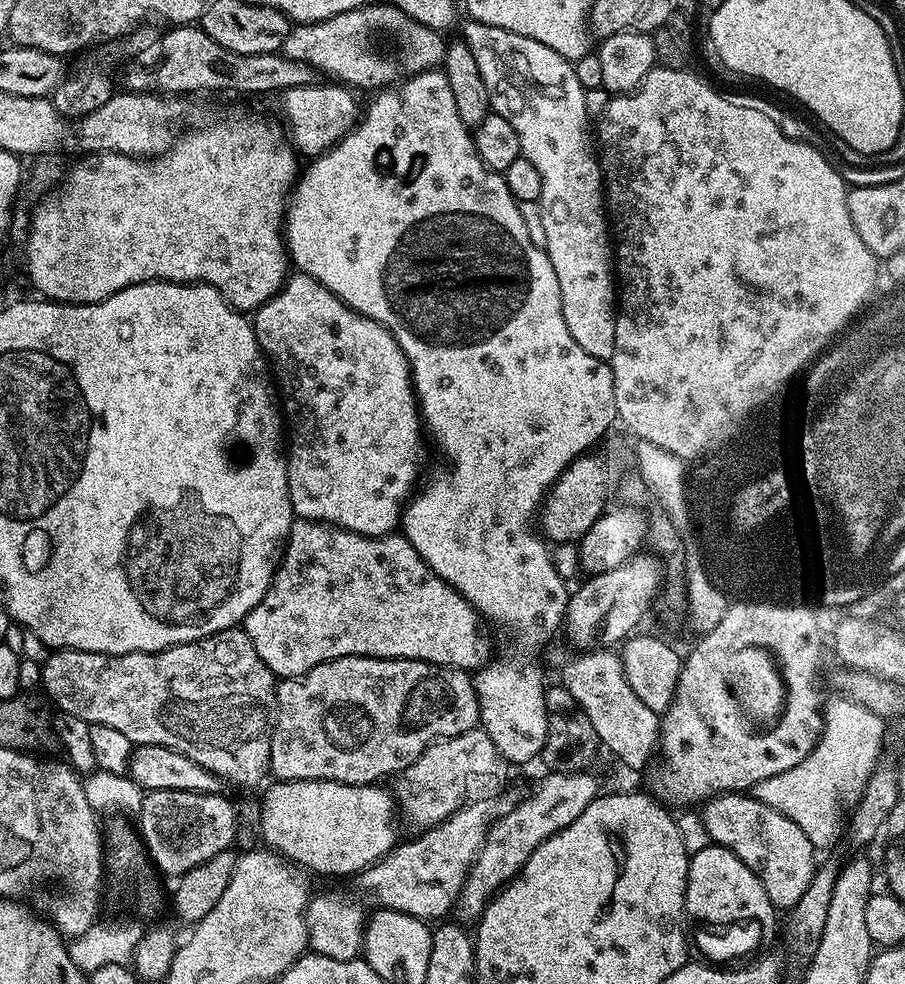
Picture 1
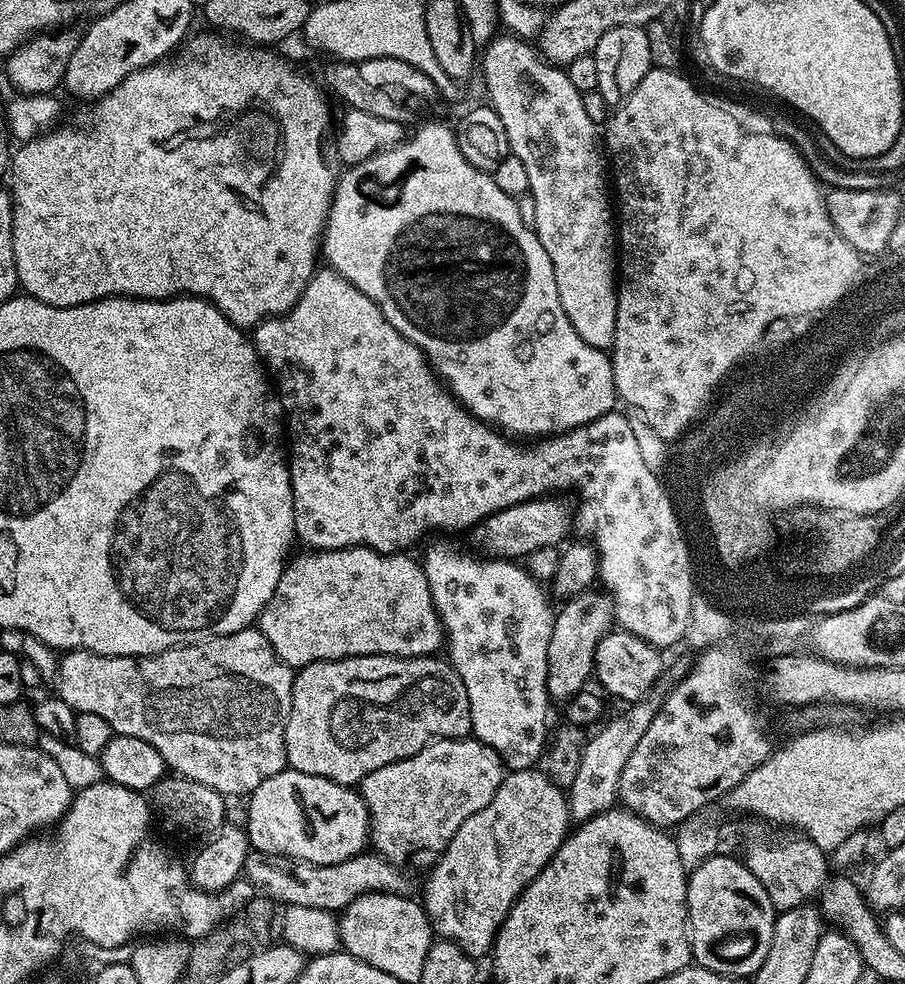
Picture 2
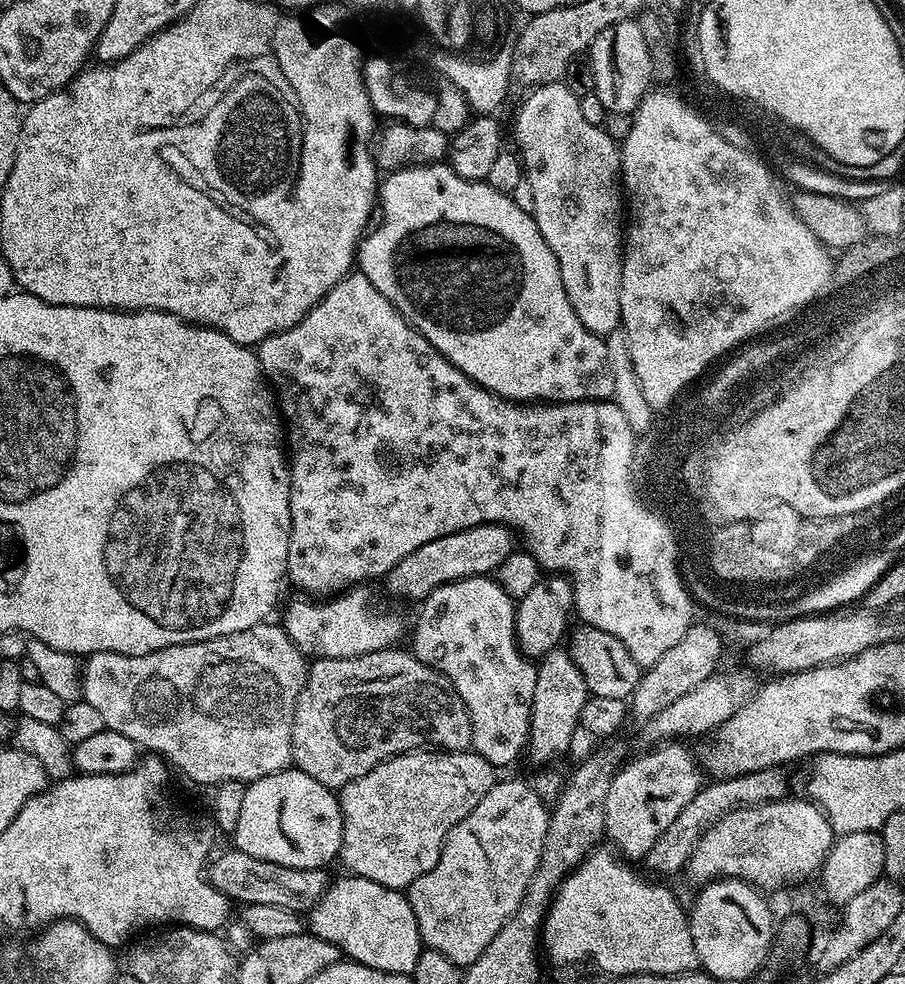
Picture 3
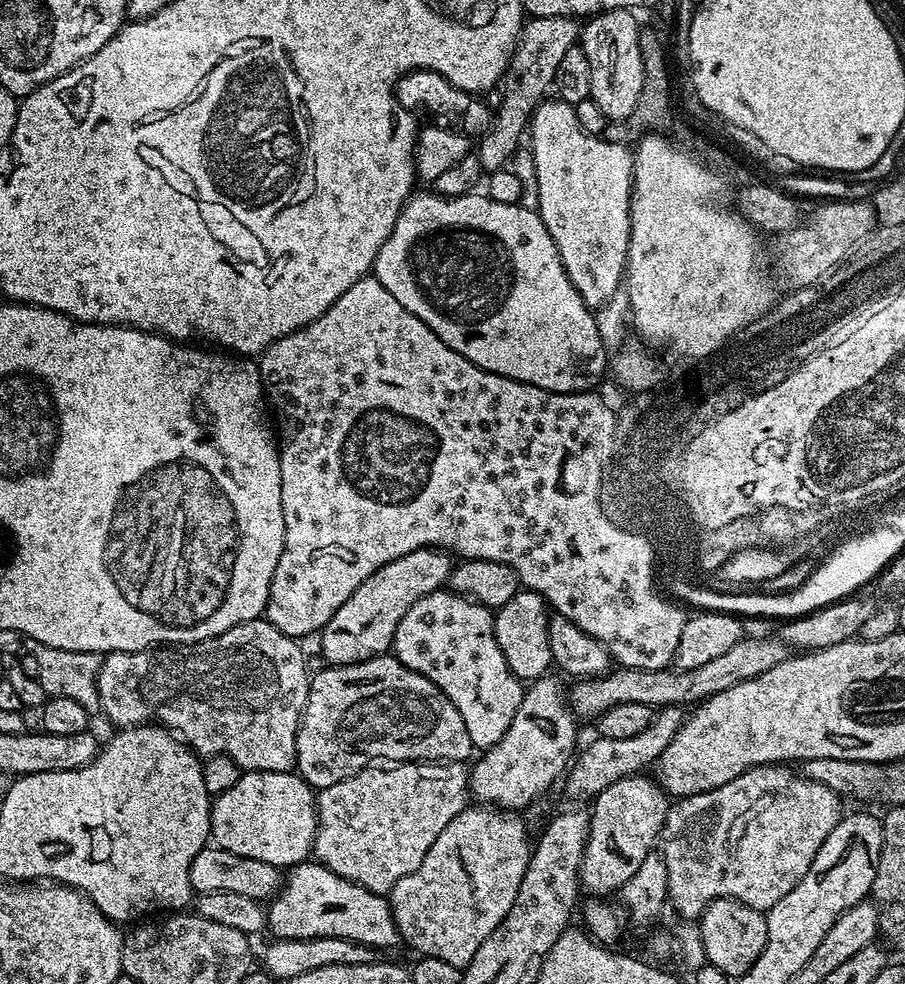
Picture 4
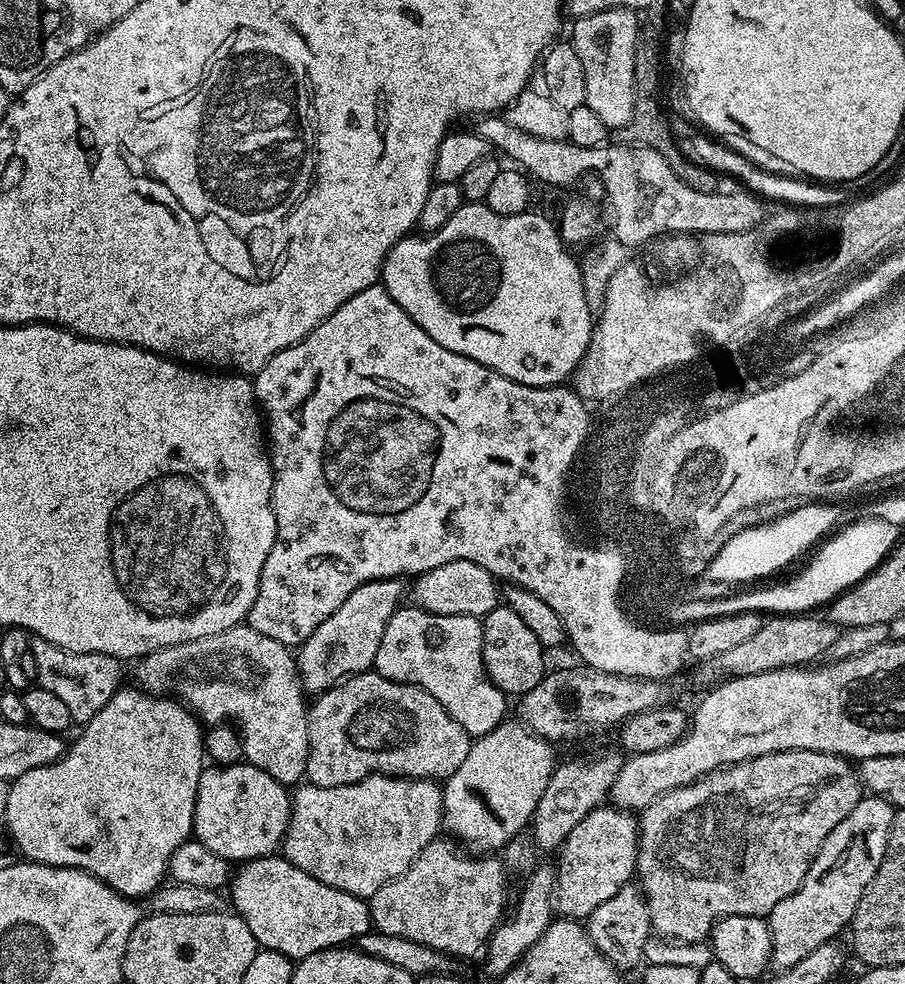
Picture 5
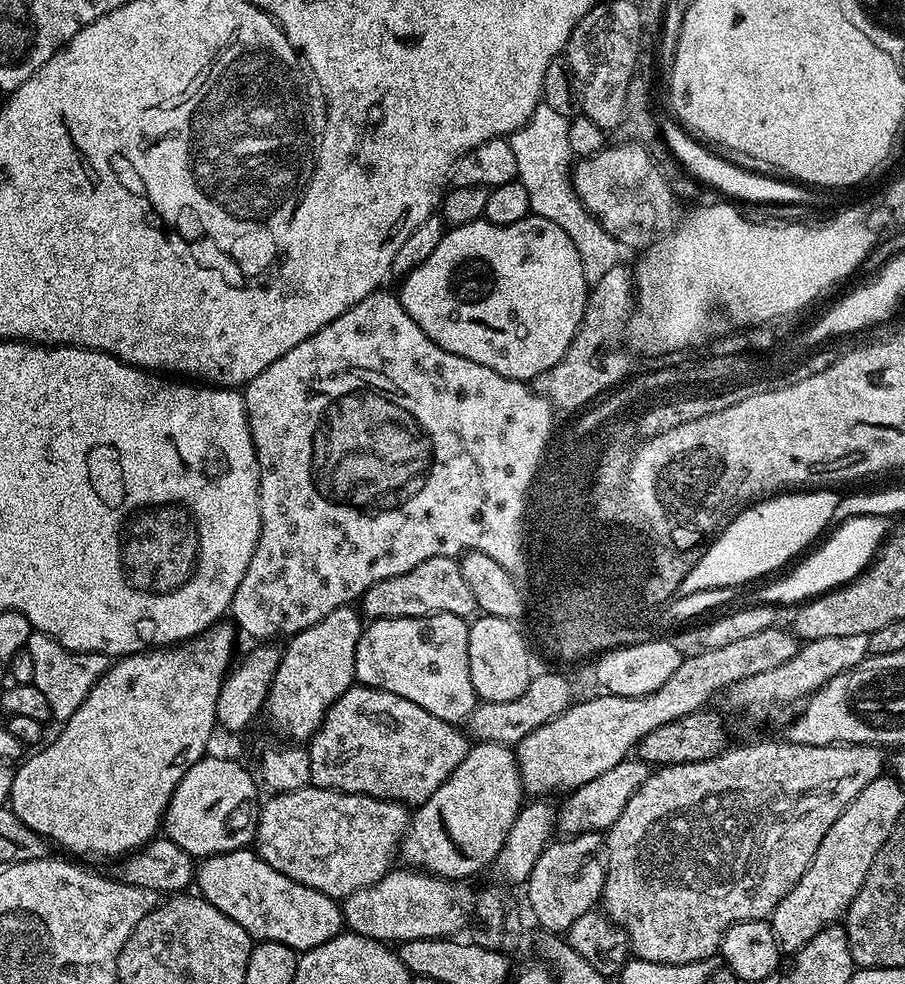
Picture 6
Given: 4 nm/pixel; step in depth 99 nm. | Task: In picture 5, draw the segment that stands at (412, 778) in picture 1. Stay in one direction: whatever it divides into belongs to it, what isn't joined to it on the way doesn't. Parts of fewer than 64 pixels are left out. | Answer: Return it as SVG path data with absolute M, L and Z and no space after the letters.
M373 774L353 784L329 788L304 782L291 793L291 798L292 813L282 845L284 859L298 866L298 870L306 870L310 878L361 898L371 898L386 882L401 876L422 849L437 839L444 819L443 787L435 780L414 780L407 776Z

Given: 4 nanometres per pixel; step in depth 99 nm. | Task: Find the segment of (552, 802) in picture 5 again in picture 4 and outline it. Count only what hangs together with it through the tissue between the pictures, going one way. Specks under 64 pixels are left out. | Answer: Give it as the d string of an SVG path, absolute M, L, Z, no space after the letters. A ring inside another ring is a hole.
M665 706L653 715L650 726L642 730L642 734L634 734L634 738L596 738L593 744L588 744L579 749L574 763L567 769L568 792L576 802L584 802L595 798L599 792L606 790L614 782L627 776L635 776L651 769L656 759L670 746L674 734L684 725L686 712L680 706ZM584 748L584 749L583 749ZM580 756L580 757L579 757ZM576 764L576 765L575 765ZM648 768L648 769L644 769ZM588 796L588 797L587 797Z

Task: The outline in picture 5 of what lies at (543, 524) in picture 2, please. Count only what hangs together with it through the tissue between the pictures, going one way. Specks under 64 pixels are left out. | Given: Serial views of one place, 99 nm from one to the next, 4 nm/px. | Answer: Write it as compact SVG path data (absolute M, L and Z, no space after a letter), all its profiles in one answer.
M393 578L390 580L371 580L368 584L358 586L306 642L299 645L295 653L296 671L300 673L300 686L308 694L319 694L325 692L328 688L339 684L341 680L347 680L350 676L356 676L359 672L366 672L372 668L374 654L378 652L378 642L382 642L382 634L386 630L386 622L395 614L397 608L401 607L402 599L406 596L406 584L403 579Z

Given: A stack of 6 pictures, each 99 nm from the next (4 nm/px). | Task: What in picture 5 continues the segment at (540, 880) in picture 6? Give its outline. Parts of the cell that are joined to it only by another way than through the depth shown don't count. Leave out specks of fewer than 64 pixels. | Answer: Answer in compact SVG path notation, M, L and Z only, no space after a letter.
M601 806L595 808L574 830L570 830L568 837L558 849L560 861L554 864L556 870L556 895L554 897L554 908L561 917L570 920L583 921L602 902L609 898L614 898L618 890L622 890L624 885L633 879L636 868L636 838L638 835L638 820L631 811L617 808L615 806Z

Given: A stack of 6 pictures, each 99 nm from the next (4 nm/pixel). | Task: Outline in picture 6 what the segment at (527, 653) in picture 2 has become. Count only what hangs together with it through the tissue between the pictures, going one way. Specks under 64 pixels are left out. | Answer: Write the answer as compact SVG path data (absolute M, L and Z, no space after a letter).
M454 614L373 620L360 635L356 651L356 680L367 688L380 688L383 692L398 694L422 706L422 710L430 710L430 714L434 714L434 718L442 718L442 722L459 725L460 720L467 721L471 717L478 705L474 682L470 680L468 626L469 621L465 617Z

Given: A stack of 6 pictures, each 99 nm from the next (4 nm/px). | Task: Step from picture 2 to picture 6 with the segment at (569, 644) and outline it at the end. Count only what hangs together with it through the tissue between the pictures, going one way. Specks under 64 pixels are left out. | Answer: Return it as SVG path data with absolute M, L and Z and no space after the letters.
M473 743L466 758L462 758L450 778L425 804L415 809L408 833L404 836L402 856L409 860L407 863L413 869L430 872L433 876L443 876L445 880L467 881L467 876L482 871L487 864L489 867L495 861L496 855L504 849L510 826L514 826L525 800L526 789L520 776L520 763L515 751L507 744Z

